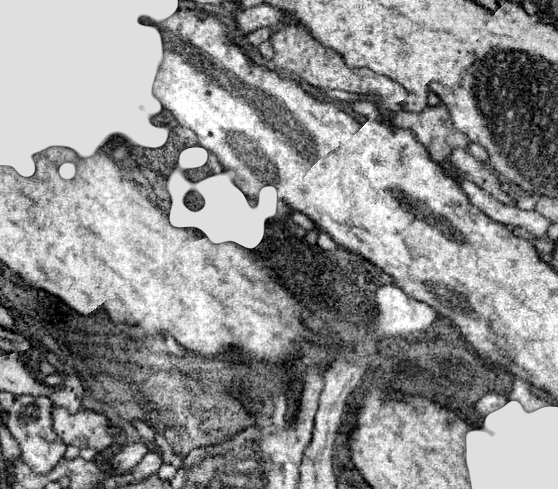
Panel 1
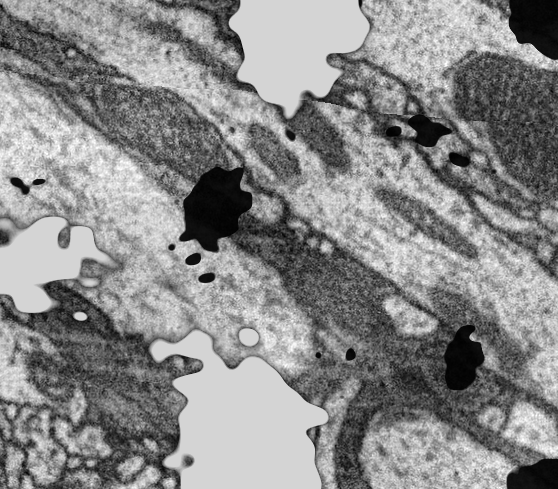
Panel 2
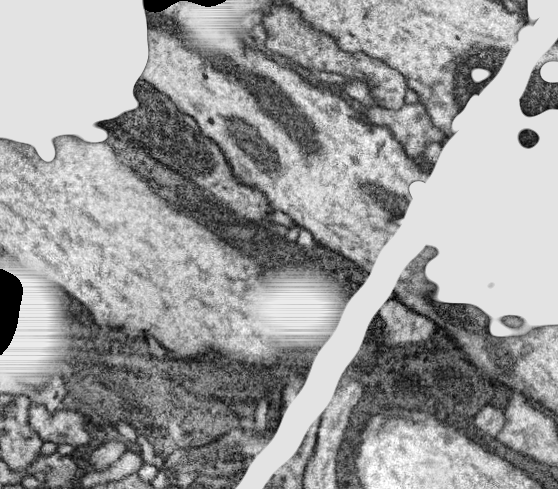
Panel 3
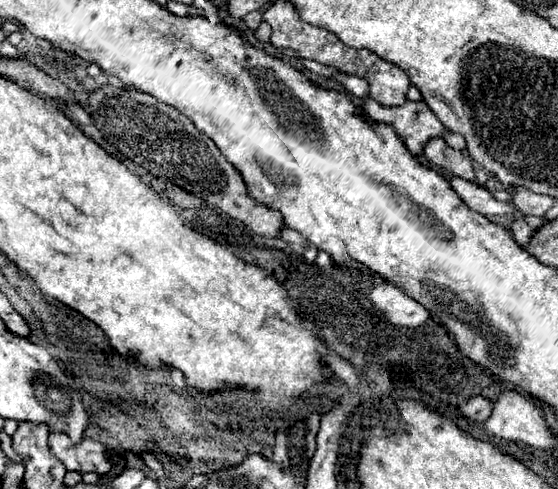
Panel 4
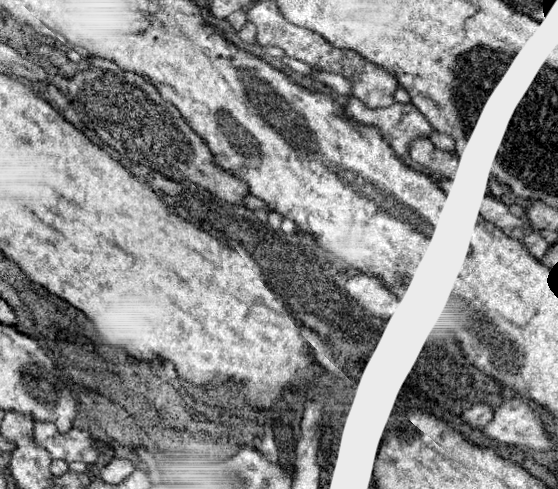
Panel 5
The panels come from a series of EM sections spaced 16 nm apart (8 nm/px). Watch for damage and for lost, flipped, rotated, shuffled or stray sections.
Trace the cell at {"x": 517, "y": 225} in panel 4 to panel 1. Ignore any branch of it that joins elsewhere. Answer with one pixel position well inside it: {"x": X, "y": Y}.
{"x": 545, "y": 247}

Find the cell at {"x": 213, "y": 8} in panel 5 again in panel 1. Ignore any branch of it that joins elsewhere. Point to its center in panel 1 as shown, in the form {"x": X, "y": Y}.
{"x": 265, "y": 16}

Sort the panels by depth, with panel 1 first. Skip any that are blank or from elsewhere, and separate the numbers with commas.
1, 3, 2, 4, 5

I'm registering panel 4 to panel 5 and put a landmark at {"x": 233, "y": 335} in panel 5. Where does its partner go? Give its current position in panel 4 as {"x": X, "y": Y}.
{"x": 244, "y": 347}

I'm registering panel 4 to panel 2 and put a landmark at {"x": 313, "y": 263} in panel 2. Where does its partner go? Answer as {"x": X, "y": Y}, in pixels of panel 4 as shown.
{"x": 311, "y": 277}

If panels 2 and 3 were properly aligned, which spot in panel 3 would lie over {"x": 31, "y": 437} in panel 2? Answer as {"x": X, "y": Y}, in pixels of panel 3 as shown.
{"x": 5, "y": 424}

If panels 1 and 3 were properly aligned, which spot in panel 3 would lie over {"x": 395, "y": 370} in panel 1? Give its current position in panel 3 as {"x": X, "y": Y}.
{"x": 396, "y": 384}

